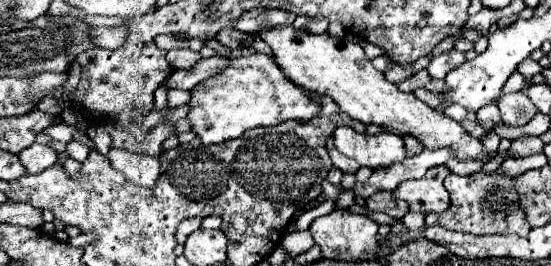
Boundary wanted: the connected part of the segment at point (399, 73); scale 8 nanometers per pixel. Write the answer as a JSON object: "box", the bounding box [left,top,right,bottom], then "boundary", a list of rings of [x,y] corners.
{"box":[386,64,412,84],"boundary":[[[392,64],[392,68],[386,72],[386,78],[390,80],[390,82],[394,82],[394,84],[398,84],[398,82],[402,82],[402,80],[406,80],[408,76],[410,76],[412,72],[410,72],[410,68],[408,66],[400,66],[400,64]]]}

